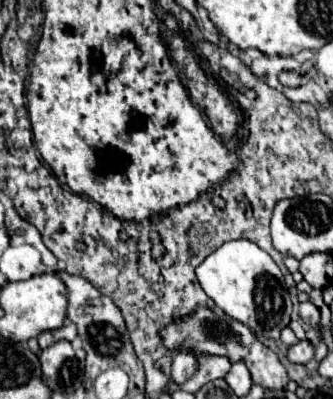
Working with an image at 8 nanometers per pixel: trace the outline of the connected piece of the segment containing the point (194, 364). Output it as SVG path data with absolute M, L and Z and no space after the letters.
M180 351L174 361L172 361L172 381L174 383L184 383L186 379L190 379L194 373L198 371L198 361L192 353L186 353L186 351Z

